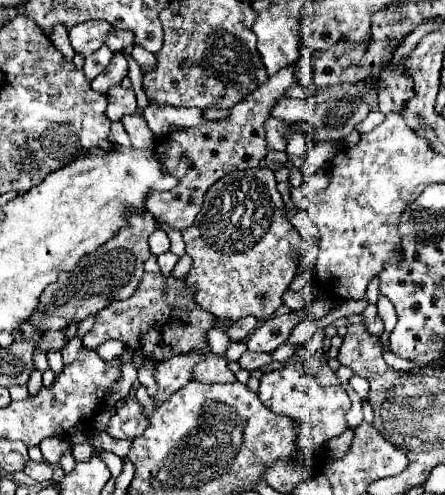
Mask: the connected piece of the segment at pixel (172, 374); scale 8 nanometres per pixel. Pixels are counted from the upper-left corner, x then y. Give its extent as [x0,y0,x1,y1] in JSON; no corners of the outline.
[153,353,201,405]

